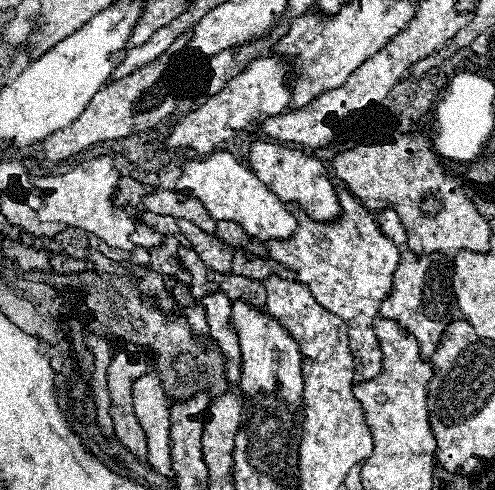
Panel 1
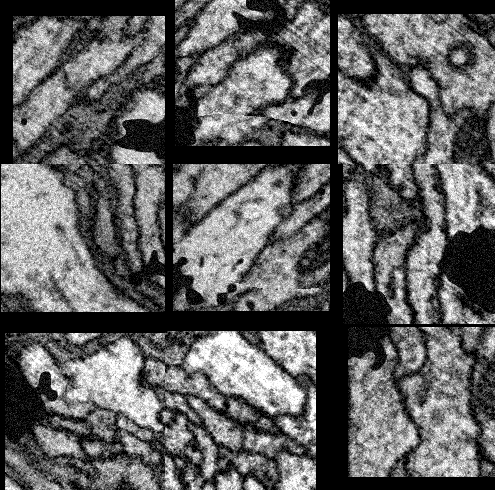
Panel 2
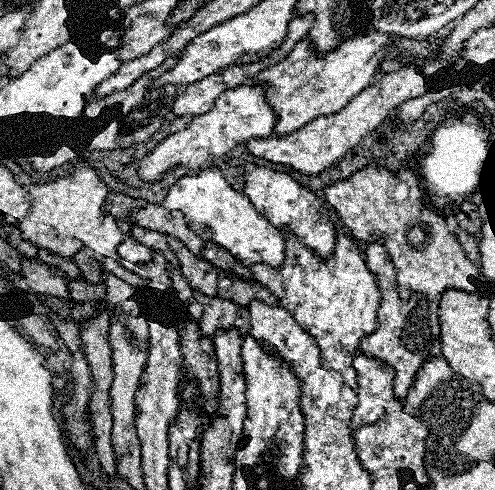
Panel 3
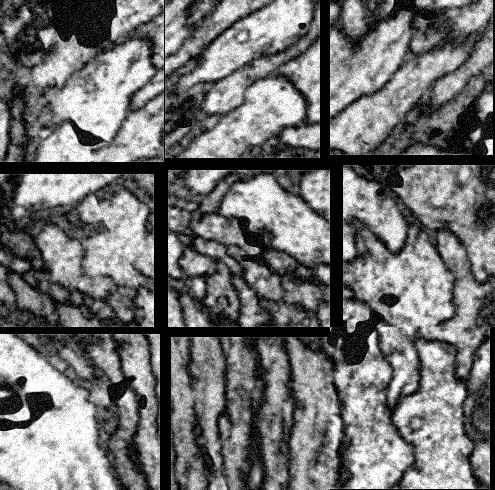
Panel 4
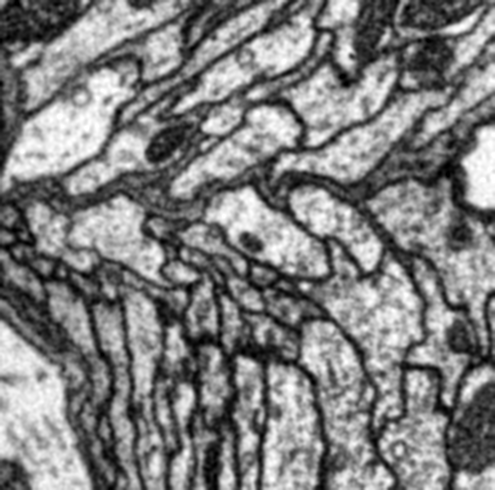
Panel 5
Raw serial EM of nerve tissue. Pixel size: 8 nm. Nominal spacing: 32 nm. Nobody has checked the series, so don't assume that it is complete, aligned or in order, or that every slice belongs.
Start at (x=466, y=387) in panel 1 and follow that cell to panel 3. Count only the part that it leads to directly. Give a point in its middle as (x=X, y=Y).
(x=448, y=432)

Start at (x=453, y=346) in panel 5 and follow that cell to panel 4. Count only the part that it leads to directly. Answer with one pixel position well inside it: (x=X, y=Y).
(x=481, y=319)

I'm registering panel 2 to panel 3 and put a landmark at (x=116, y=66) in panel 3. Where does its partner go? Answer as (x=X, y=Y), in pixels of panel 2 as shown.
(x=285, y=211)

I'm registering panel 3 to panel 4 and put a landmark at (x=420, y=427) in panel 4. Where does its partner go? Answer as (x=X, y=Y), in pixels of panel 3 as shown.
(x=378, y=458)

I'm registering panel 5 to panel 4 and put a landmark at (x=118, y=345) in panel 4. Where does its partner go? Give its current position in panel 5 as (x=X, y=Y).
(x=95, y=322)

